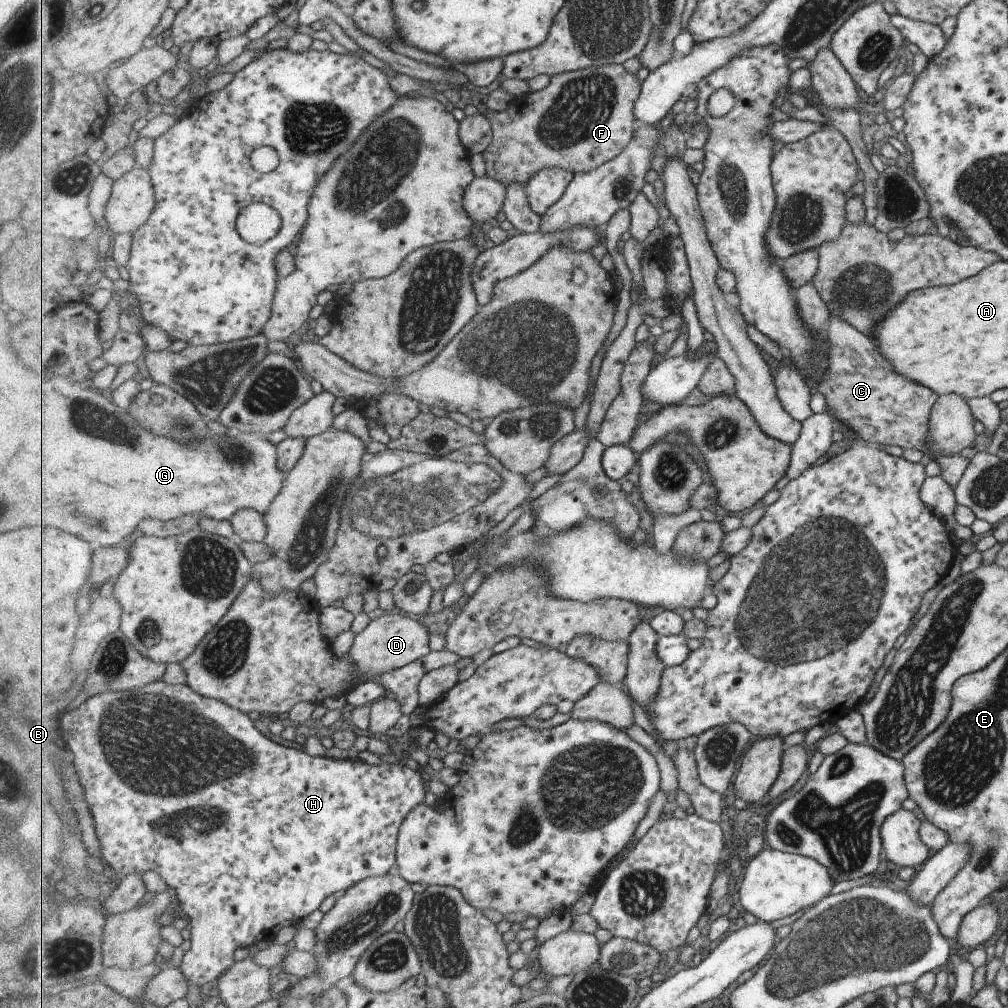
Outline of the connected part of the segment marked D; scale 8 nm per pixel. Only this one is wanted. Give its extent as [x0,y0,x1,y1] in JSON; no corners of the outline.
[352,611,430,678]

